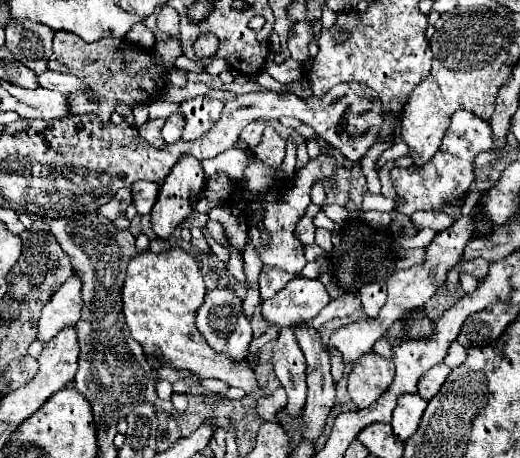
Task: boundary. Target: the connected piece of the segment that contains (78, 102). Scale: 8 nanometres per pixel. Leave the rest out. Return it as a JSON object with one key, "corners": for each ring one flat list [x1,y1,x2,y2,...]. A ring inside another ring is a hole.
{"corners":[[176,31,170,33,170,41,156,41,152,51,144,47,136,47,128,39,100,39,96,43,80,41,74,33,54,33,54,47,52,57,48,61,48,69,56,73,68,73,82,77,86,85,96,93,96,101,88,101,84,93,70,93,68,105,72,105,72,113,96,113,100,119,110,121,110,115,118,105,126,105,130,109,150,105,152,101,158,101,166,93,168,73,176,69,176,59,182,57,180,43,176,39]]}

